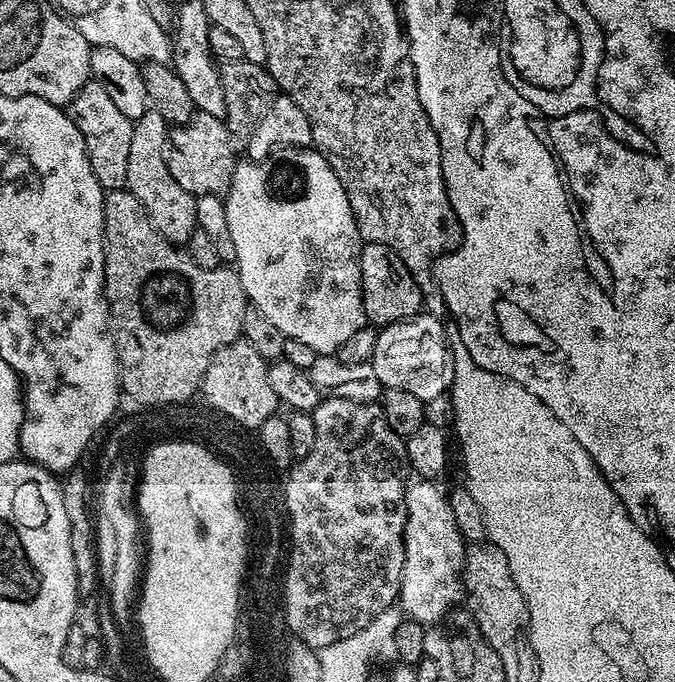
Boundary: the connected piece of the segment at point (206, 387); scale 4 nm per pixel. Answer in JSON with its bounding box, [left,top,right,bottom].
[201,338,280,430]

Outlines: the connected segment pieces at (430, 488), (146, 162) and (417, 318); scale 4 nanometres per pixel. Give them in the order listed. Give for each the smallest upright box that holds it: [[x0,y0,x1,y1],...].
[[398,479,466,626],[126,111,196,222],[370,314,454,401]]

